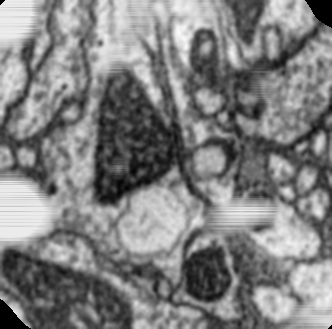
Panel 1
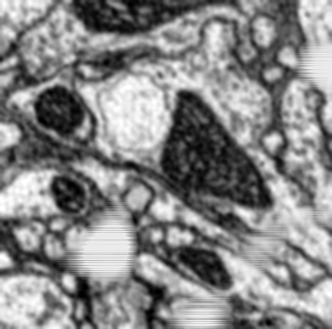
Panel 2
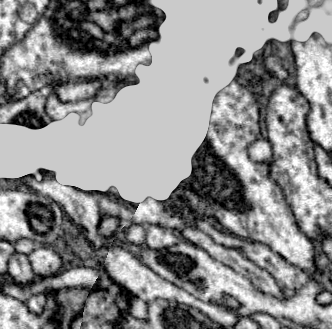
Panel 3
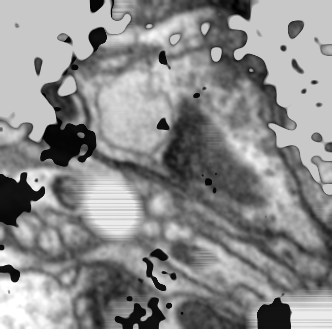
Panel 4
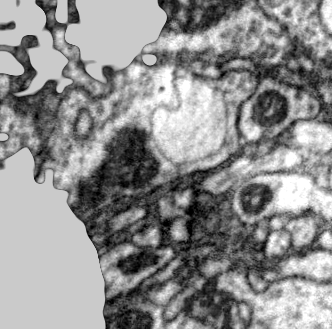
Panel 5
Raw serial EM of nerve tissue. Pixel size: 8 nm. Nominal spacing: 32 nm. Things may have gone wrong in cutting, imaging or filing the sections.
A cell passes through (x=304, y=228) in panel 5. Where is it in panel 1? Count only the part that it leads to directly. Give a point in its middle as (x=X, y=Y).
(x=315, y=205)

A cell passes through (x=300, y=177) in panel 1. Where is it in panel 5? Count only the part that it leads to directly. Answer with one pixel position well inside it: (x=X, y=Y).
(x=277, y=243)

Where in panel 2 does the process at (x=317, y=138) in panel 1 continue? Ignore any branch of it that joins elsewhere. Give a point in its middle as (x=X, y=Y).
(x=70, y=282)

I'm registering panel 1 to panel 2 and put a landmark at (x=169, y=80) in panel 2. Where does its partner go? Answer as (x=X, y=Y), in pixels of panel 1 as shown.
(x=105, y=224)

